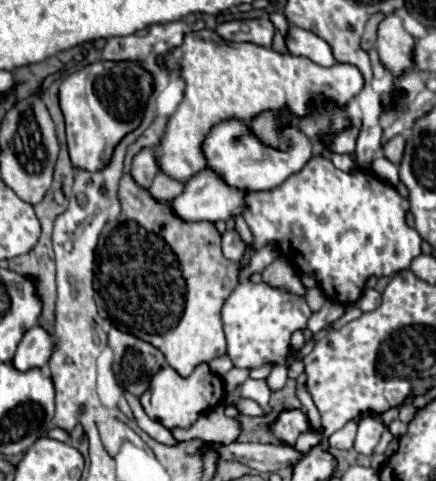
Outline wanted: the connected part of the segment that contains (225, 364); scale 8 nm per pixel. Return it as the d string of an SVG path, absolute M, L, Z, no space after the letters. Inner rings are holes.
M221 356L221 358L213 358L211 362L209 362L209 370L213 372L213 374L217 374L217 376L223 376L223 374L227 374L229 370L231 370L231 360L227 358L227 356Z

